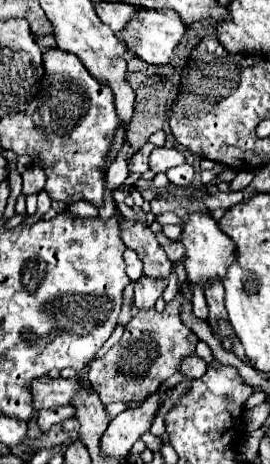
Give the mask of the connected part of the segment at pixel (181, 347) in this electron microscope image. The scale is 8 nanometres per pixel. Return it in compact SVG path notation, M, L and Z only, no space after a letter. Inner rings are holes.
M179 293L167 303L163 313L155 309L137 311L127 323L119 343L115 343L105 357L89 363L89 381L99 393L103 405L113 401L143 401L149 393L155 393L165 379L179 371L185 357L195 355L197 335L181 321L181 305L185 297Z

